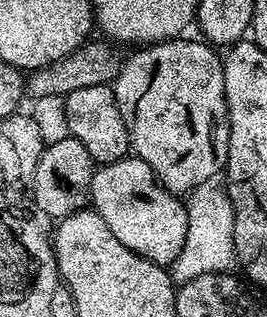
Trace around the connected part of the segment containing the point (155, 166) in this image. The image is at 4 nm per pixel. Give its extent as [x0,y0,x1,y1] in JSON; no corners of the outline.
[112,36,230,196]

